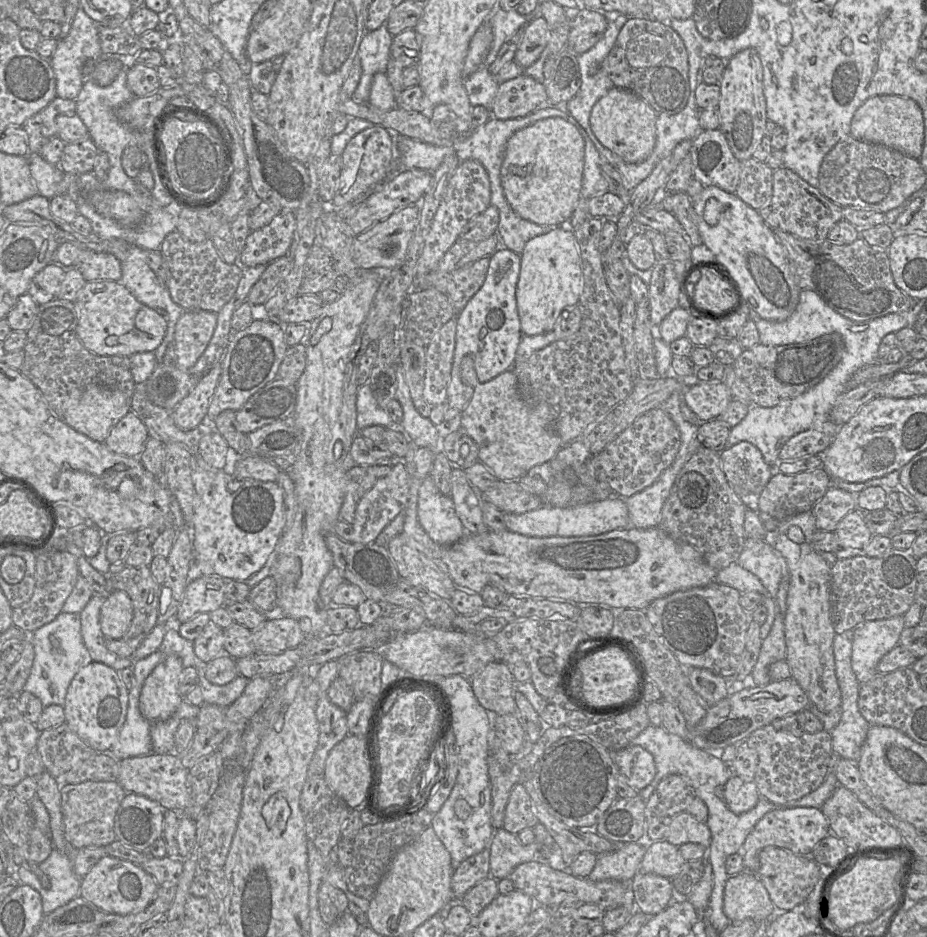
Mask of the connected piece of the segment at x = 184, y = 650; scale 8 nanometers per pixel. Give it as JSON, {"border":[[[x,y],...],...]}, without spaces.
{"border":[[[174,625],[168,626],[159,650],[165,655],[178,656],[183,667],[195,667],[198,676],[205,675],[206,663],[195,654],[193,641],[184,638]]]}

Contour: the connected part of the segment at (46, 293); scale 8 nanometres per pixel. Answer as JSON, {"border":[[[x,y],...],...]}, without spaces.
{"border":[[[51,262],[33,277],[27,293],[38,306],[56,298],[66,269],[61,264]]]}

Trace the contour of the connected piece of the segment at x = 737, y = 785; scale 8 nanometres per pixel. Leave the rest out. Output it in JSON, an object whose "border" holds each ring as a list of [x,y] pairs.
{"border":[[[734,774],[725,784],[724,802],[736,815],[746,813],[754,808],[760,798],[754,781],[746,782]]]}

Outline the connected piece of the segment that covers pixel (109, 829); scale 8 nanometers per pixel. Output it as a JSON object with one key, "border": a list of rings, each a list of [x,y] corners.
{"border":[[[87,780],[75,784],[62,783],[60,792],[64,833],[73,848],[105,847],[116,840],[114,818],[127,793],[117,781]]]}

